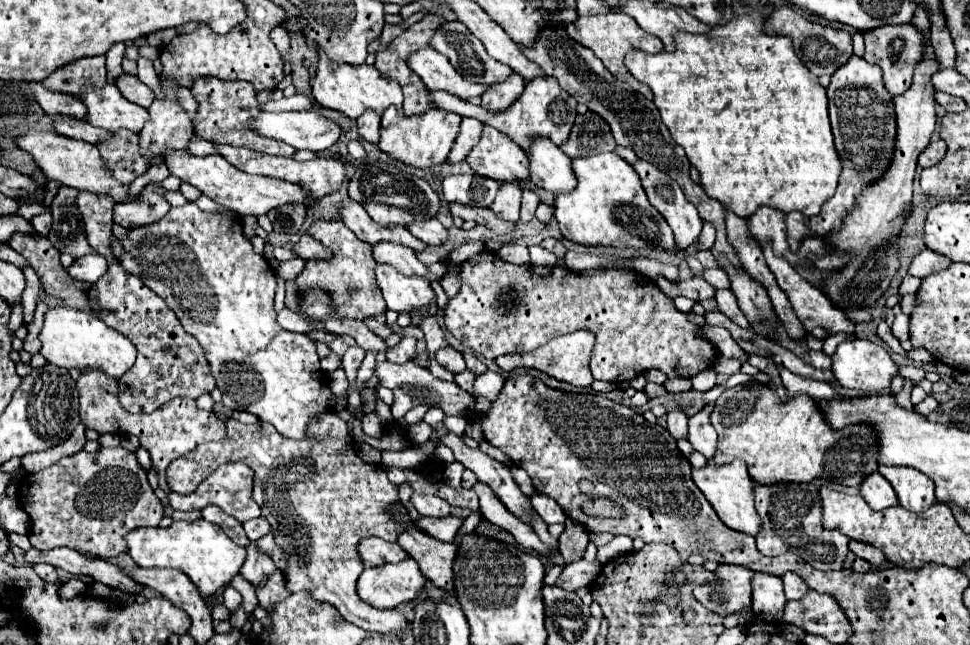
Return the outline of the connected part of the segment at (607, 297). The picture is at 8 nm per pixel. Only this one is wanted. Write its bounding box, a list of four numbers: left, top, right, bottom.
[444,250,716,384]

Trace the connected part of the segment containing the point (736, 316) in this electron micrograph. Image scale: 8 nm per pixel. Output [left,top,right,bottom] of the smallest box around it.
[716,290,750,328]

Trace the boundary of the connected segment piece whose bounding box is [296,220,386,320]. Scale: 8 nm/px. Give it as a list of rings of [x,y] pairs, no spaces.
[[[314,220],[312,226],[308,228],[308,232],[316,240],[320,240],[326,248],[332,250],[332,260],[318,262],[318,266],[314,266],[314,262],[306,262],[306,268],[296,276],[298,290],[322,286],[324,290],[328,290],[332,294],[332,300],[334,300],[332,306],[340,316],[364,320],[366,316],[378,316],[378,314],[386,312],[384,298],[382,298],[376,278],[374,278],[376,262],[372,258],[372,246],[368,242],[362,242],[360,238],[356,238],[356,234],[350,228],[346,228],[342,220]]]

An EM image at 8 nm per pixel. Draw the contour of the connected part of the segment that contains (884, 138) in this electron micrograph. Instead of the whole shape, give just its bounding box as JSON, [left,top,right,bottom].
[786,56,896,252]

